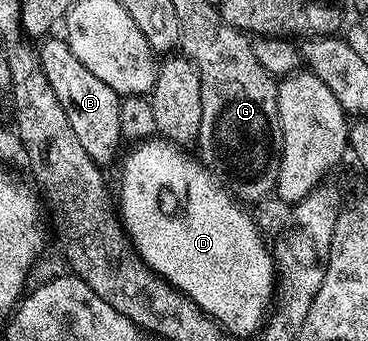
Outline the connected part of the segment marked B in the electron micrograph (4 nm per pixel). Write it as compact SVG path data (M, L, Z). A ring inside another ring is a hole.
M51 36L38 47L41 68L45 70L45 80L57 92L57 100L61 100L61 108L65 108L65 116L69 124L73 124L73 132L77 132L77 140L81 140L81 148L89 152L94 162L106 164L115 158L121 143L121 116L119 115L120 95L115 93L105 80L97 80L77 56L69 48L62 37Z

